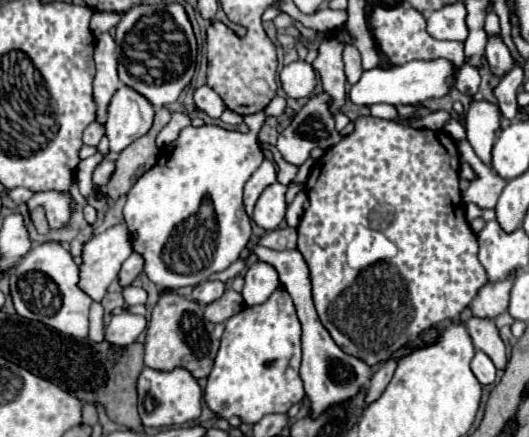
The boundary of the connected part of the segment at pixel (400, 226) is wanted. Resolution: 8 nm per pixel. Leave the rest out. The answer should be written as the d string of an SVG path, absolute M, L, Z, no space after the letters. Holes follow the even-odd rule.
M359 117L355 121L355 131L351 135L347 135L343 141L339 141L335 147L327 149L325 155L313 165L309 179L305 183L307 195L309 195L309 209L303 213L301 223L299 223L299 241L297 241L297 249L303 255L307 267L309 267L309 279L311 279L311 295L313 295L313 303L317 309L317 315L321 319L321 323L325 325L325 329L331 333L333 341L341 347L341 351L345 351L347 355L353 355L361 361L365 361L367 365L377 365L387 361L387 357L391 357L391 353L395 353L397 349L401 349L403 345L407 345L409 341L413 343L419 335L423 335L427 329L441 325L445 321L449 321L451 317L459 315L471 301L473 297L479 293L479 289L487 283L487 275L483 265L479 263L477 251L477 235L471 233L471 227L465 219L465 207L461 205L461 191L459 191L459 151L455 141L443 133L443 131L429 131L429 129L411 129L405 127L397 121L387 121L387 119L377 119L377 117ZM365 225L365 227L379 227L379 231L375 233L383 233L387 239L371 239L373 235L355 235L357 227ZM395 243L395 251L391 251Z

